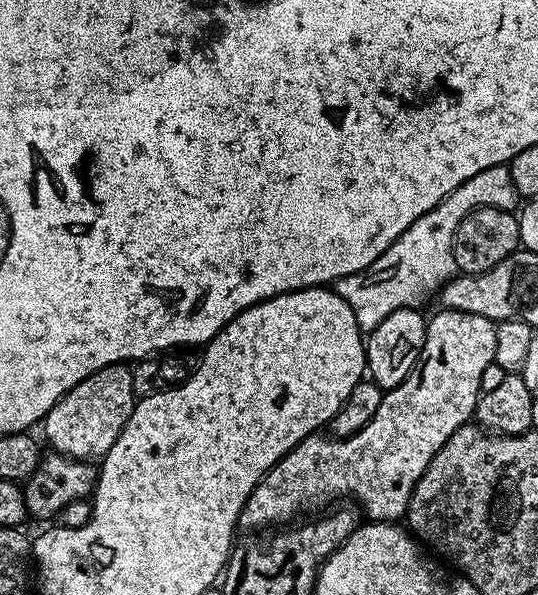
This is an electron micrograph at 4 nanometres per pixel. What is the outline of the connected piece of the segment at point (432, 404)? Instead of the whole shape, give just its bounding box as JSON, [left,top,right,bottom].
[237,308,497,531]

